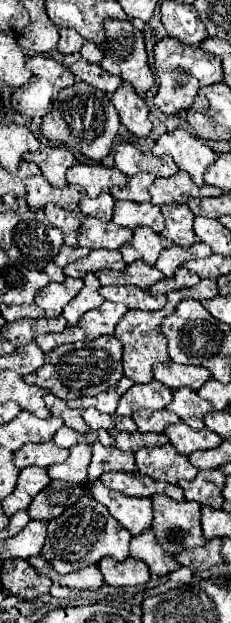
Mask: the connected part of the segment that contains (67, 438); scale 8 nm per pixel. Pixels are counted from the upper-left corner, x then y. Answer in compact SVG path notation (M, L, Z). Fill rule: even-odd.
M61 427L55 435L53 435L53 443L59 445L59 447L71 447L71 445L77 445L77 443L91 443L89 435L81 435L69 427Z

